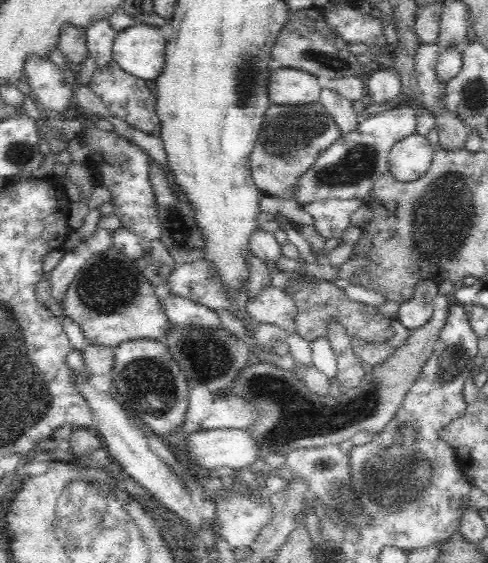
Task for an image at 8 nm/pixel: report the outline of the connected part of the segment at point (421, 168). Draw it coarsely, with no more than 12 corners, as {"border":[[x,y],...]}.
{"border":[[418,133],[389,152],[397,181],[418,180],[441,148]]}

